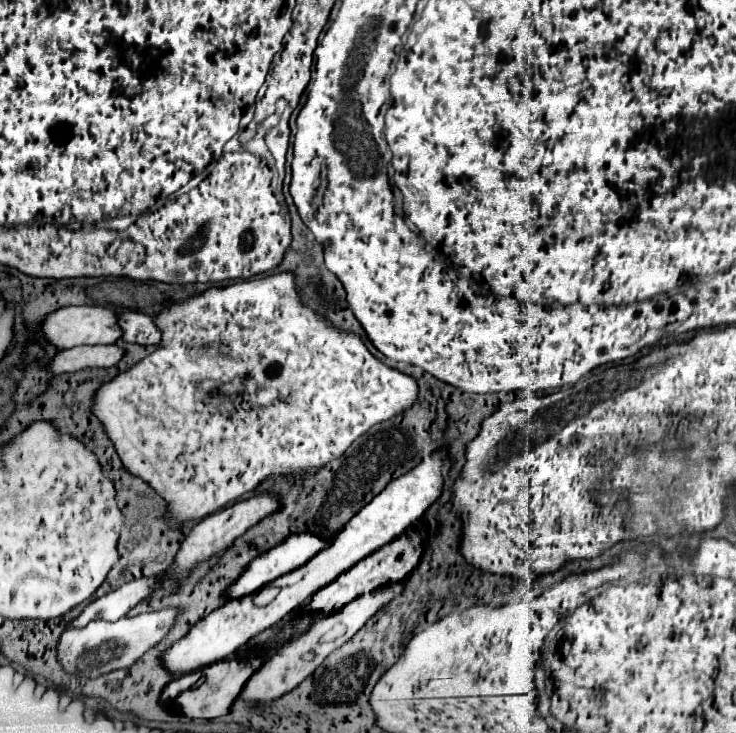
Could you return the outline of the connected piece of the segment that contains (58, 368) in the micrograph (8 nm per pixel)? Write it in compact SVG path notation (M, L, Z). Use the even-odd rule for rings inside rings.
M94 345L94 347L72 347L60 351L50 363L54 373L72 373L86 367L114 367L124 357L124 349L118 345Z

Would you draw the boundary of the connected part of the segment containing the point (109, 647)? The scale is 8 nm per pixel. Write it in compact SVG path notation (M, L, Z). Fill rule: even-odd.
M160 609L142 613L136 617L122 617L114 623L92 621L82 629L68 629L58 643L58 659L70 673L82 673L86 677L98 677L116 669L126 669L142 659L142 655L160 643L176 623L180 609Z

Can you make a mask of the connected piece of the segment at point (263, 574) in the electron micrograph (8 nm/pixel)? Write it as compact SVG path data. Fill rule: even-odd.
M294 535L288 537L284 543L274 547L270 553L260 555L230 587L228 597L244 597L254 591L260 591L264 585L272 583L274 579L302 567L308 559L312 559L314 553L326 549L330 545L330 539L318 537L318 535Z

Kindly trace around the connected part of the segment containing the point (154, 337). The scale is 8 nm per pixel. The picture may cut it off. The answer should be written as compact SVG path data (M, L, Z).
M124 313L120 317L120 327L124 331L122 339L126 343L138 343L138 345L158 345L160 343L160 329L154 323L152 317L144 313Z

